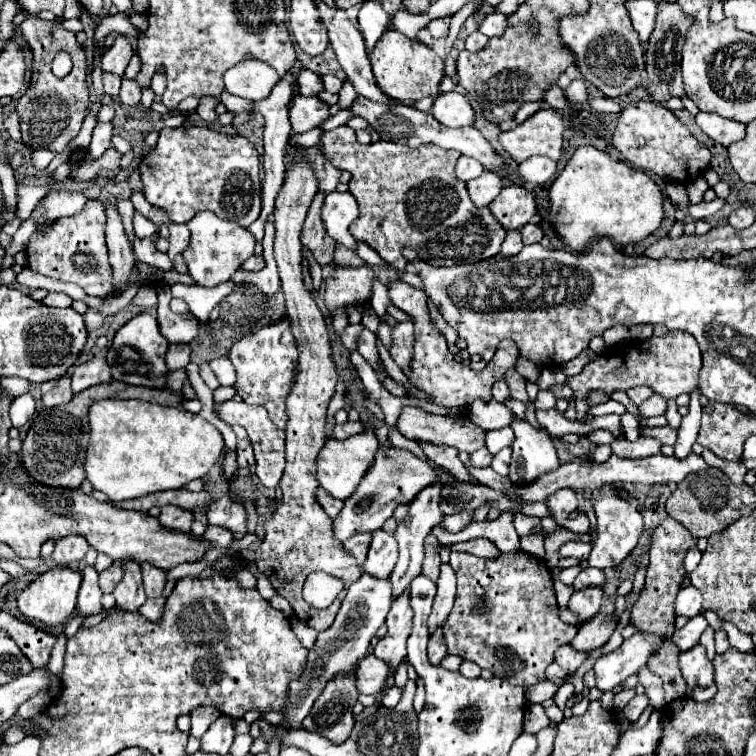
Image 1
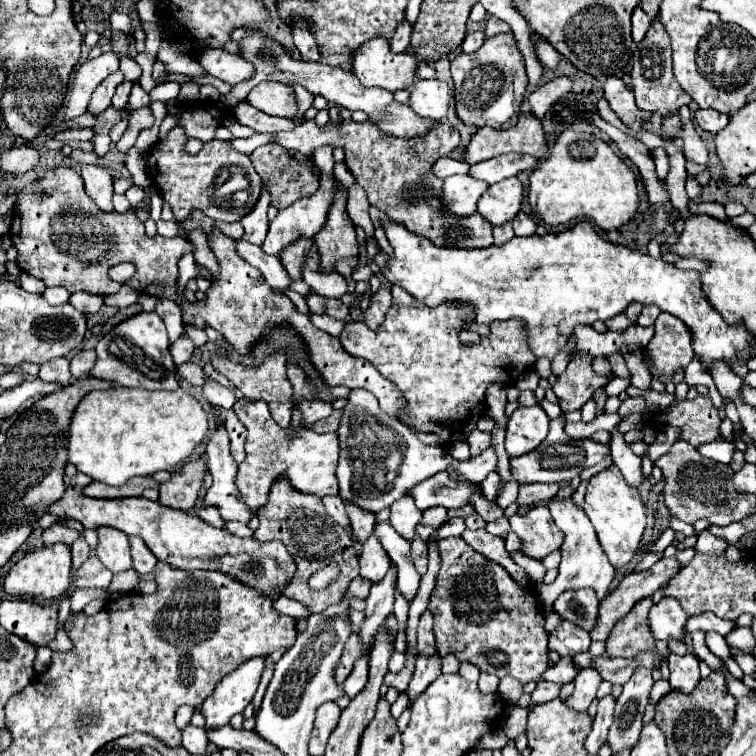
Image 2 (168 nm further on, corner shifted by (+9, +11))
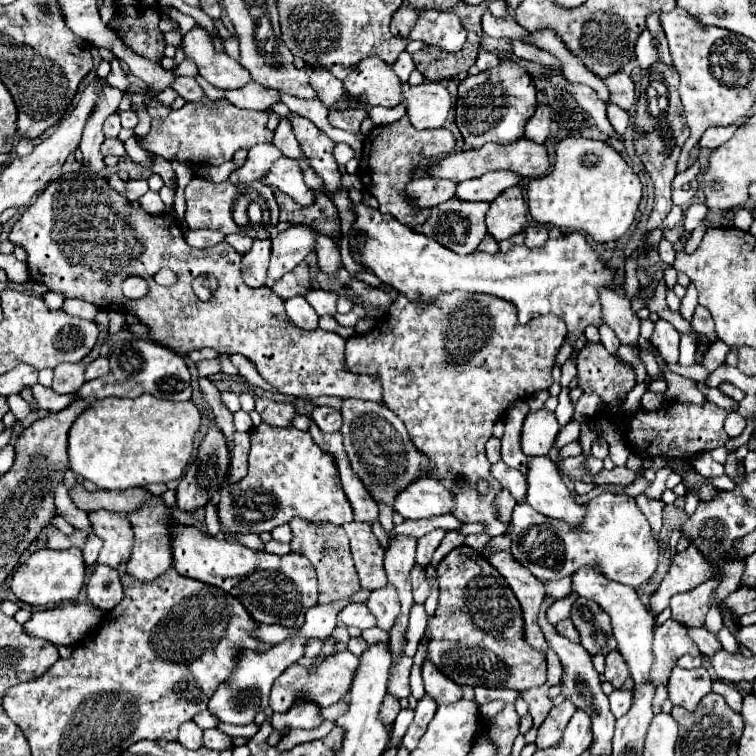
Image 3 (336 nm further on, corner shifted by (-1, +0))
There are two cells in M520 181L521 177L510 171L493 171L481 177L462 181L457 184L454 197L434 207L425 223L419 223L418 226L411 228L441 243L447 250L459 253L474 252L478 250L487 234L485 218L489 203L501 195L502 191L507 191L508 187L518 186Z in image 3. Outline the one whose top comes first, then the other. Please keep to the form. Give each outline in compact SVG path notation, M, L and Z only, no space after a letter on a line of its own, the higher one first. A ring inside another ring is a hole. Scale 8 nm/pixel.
M493 171L457 184L454 197L464 201L485 201L489 204L502 191L507 191L508 187L518 186L520 181L521 177L513 172Z
M451 197L445 203L434 207L425 223L419 223L418 226L411 228L441 243L447 250L459 253L474 252L478 250L482 239L487 234L485 218L488 208L489 204L485 201L464 201Z

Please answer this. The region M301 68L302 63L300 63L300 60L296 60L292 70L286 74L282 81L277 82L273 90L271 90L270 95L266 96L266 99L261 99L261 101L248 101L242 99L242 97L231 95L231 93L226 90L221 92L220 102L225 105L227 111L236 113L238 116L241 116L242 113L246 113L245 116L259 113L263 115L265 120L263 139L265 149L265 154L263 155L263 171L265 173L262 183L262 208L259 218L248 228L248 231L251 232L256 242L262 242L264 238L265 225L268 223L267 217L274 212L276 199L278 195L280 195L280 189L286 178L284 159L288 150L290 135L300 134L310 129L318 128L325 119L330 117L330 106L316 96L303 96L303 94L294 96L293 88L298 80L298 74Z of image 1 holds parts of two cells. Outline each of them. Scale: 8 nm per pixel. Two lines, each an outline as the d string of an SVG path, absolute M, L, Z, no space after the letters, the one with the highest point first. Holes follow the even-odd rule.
M296 60L296 63L293 65L292 70L286 74L282 81L277 82L269 96L266 96L266 99L261 99L261 101L248 101L242 99L242 97L237 97L236 95L231 95L226 90L221 92L220 102L225 105L227 111L233 112L241 116L242 113L246 113L245 116L250 114L261 114L265 120L264 126L264 139L263 145L265 149L265 154L263 155L263 171L264 179L262 183L262 208L259 218L252 223L248 231L251 232L253 238L256 239L256 242L262 242L265 233L265 225L268 223L267 217L274 212L275 202L280 195L280 189L283 186L283 183L286 178L286 167L284 159L286 157L286 152L288 150L288 144L290 135L292 135L292 127L290 126L290 119L288 114L288 109L290 105L290 100L294 98L294 84L298 80L299 70L302 68L302 63L300 60Z
M303 94L294 96L290 100L288 109L292 134L318 128L325 119L330 117L329 107L316 96L303 96Z

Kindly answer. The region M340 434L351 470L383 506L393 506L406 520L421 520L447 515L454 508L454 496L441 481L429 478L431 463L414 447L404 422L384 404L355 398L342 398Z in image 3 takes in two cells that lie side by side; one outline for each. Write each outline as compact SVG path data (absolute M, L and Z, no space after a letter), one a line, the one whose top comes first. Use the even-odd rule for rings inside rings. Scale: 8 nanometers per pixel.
M342 398L339 411L342 415L339 432L343 437L343 446L350 460L351 470L358 474L358 478L376 503L393 506L394 500L410 483L415 483L420 478L429 478L432 467L430 460L414 447L404 422L384 404Z
M433 478L410 483L394 500L393 509L406 520L421 520L447 515L454 508L454 496Z

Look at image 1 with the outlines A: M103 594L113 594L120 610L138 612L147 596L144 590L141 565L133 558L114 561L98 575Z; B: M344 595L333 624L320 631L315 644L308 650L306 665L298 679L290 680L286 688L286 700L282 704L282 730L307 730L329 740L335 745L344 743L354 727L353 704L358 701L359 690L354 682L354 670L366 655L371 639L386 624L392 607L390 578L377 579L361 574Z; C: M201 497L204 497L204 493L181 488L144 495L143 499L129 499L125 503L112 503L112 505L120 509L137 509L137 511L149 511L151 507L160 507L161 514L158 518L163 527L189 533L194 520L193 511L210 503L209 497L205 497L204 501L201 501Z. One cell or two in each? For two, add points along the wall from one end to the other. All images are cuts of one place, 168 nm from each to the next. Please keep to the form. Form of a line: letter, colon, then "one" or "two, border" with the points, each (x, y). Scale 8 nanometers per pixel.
A: two, border (120, 562), (121, 577), (112, 592)
B: two, border (352, 673), (346, 676), (335, 677), (322, 690), (303, 720), (304, 729)
C: two, border (160, 507), (169, 503), (192, 511)

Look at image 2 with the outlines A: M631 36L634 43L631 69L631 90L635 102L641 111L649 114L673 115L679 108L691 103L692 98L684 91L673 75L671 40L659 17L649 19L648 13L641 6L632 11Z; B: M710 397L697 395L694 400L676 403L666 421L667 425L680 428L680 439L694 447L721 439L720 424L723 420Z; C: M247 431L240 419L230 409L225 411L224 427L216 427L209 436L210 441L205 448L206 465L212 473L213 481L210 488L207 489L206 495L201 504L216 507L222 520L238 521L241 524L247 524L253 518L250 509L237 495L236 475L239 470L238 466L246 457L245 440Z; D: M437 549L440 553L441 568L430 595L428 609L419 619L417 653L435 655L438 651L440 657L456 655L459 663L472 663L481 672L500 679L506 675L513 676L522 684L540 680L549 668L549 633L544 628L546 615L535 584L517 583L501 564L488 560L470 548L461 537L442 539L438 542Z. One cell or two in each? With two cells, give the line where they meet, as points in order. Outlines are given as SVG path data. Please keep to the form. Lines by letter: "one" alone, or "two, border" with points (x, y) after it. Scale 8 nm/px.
A: two, border (651, 20), (643, 37), (634, 44)
B: one
C: two, border (224, 426), (229, 442), (230, 455), (239, 464)
D: two, border (429, 607), (432, 614), (434, 644), (437, 650)

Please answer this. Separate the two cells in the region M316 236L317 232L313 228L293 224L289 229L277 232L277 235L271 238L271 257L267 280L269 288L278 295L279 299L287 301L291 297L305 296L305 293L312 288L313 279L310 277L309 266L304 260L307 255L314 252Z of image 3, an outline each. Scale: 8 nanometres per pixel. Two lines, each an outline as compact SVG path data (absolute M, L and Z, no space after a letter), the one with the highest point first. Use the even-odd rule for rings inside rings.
M295 225L277 232L271 238L271 257L267 270L268 283L281 279L314 252L317 232L306 225Z
M301 262L293 271L285 273L281 279L269 283L269 288L278 295L279 299L287 301L291 297L305 296L312 285L313 279L310 277L309 266L306 262Z

